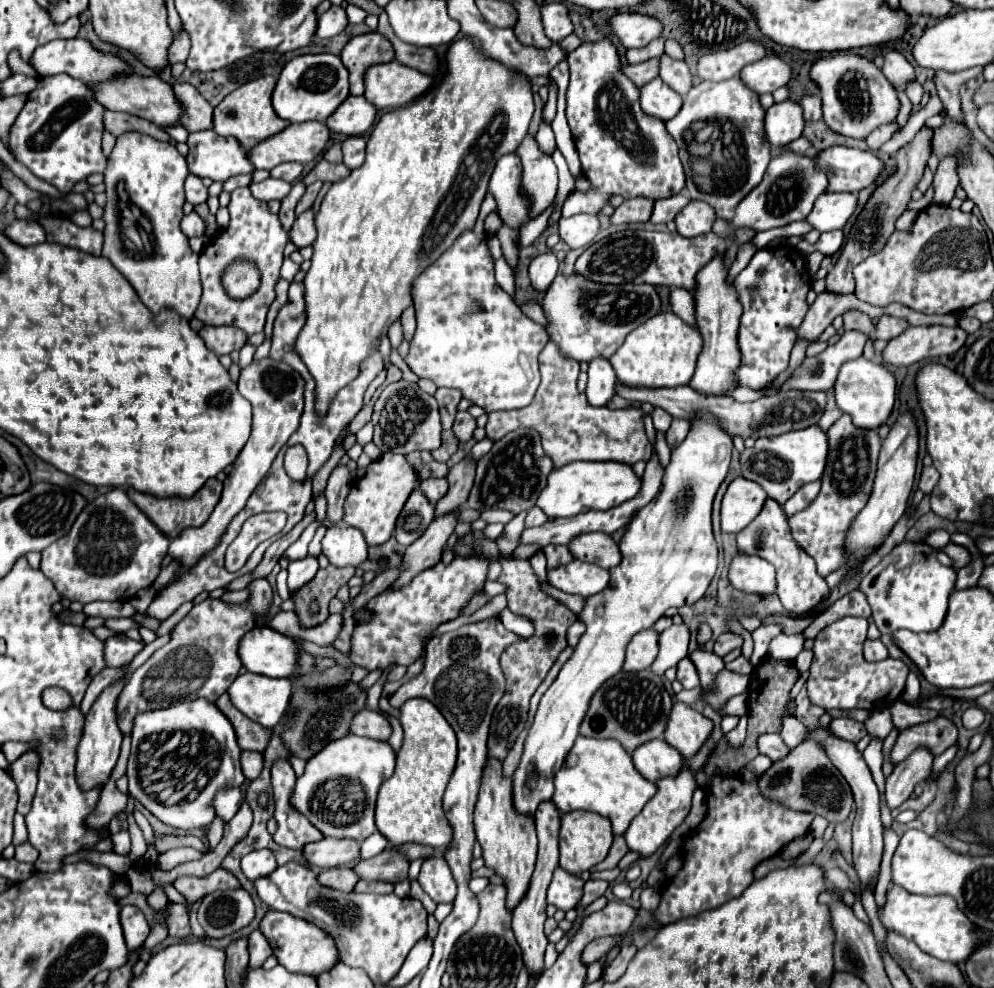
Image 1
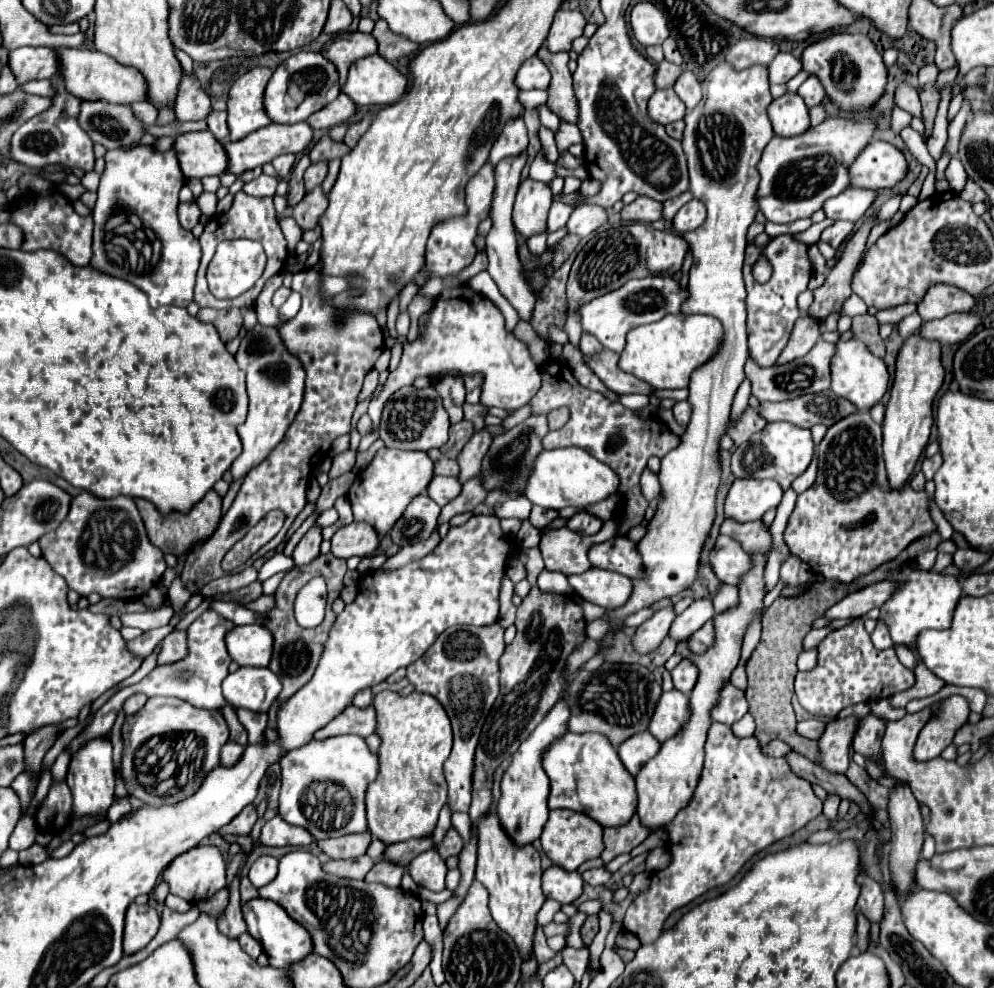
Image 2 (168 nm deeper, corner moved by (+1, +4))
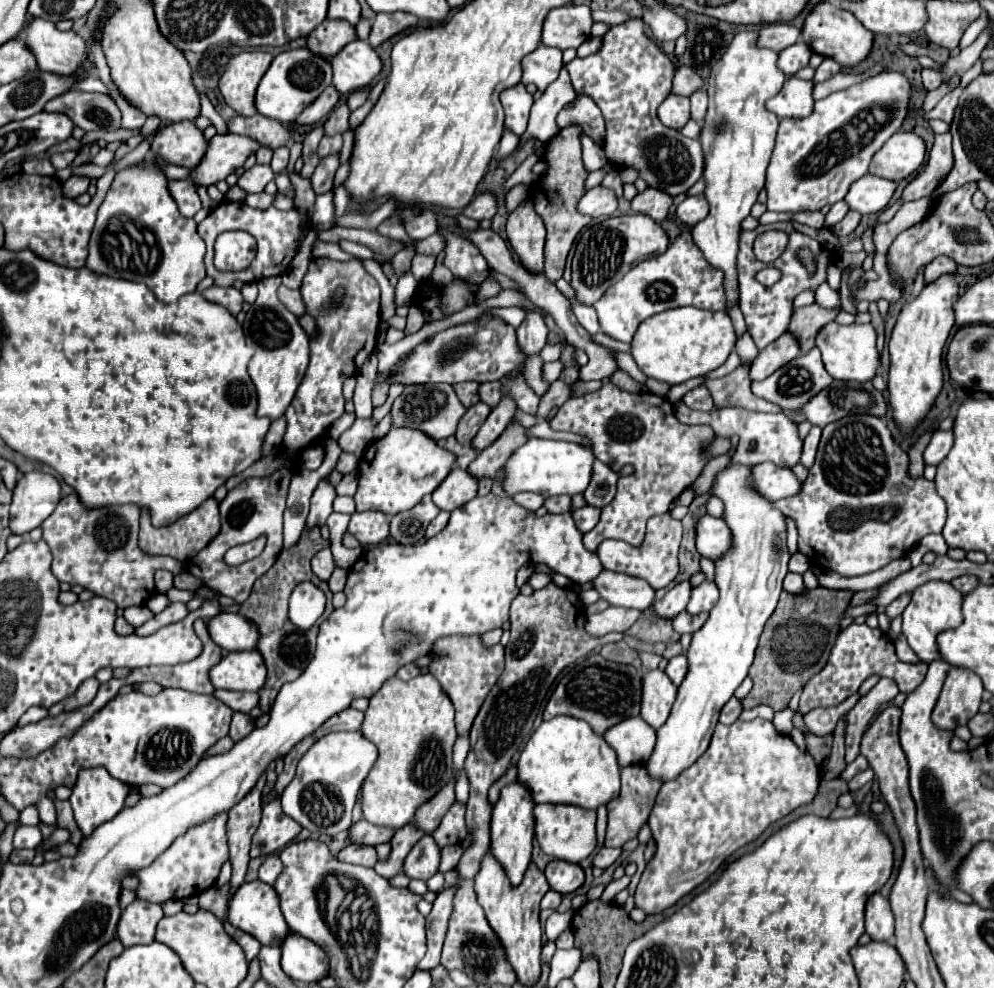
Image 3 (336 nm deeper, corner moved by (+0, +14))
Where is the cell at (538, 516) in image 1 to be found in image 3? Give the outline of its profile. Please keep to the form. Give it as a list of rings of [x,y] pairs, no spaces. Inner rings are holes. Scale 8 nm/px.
[[[565,496],[547,498],[547,500],[545,500],[545,508],[547,508],[551,514],[565,514],[565,512],[571,512],[571,498],[565,498]]]

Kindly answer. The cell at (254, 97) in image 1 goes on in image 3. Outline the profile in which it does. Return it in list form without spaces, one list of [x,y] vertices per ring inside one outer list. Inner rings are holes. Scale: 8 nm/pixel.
[[[241,52],[229,60],[229,66],[219,78],[219,90],[227,106],[241,116],[257,114],[253,94],[273,56],[269,52]]]

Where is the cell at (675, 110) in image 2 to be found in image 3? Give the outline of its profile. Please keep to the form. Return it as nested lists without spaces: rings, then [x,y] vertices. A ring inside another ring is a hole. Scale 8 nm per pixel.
[[[671,94],[659,106],[659,120],[675,130],[681,130],[689,122],[689,114],[689,98],[681,98],[677,94]]]

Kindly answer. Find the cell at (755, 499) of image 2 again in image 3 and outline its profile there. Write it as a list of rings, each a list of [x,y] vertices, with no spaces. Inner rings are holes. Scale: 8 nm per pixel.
[[[773,462],[753,466],[753,478],[759,492],[773,502],[801,492],[801,482],[793,474],[793,470],[775,466]]]

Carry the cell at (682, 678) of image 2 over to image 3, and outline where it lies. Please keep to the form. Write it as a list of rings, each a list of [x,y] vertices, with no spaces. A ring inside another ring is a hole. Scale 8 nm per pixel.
[[[683,654],[671,658],[669,664],[667,664],[667,668],[665,668],[665,674],[671,678],[673,684],[681,684],[681,680],[687,674],[687,658]]]

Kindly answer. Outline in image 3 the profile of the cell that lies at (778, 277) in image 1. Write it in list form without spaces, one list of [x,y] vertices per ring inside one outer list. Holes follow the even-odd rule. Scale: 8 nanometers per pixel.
[[[775,222],[775,224],[767,224],[767,226],[757,226],[755,230],[743,230],[741,232],[741,238],[739,238],[739,252],[737,252],[737,272],[739,272],[739,308],[745,316],[745,322],[747,322],[747,330],[749,334],[753,336],[755,344],[759,350],[763,350],[767,344],[771,344],[773,340],[777,340],[783,332],[787,332],[787,326],[789,326],[789,320],[791,320],[791,314],[793,314],[793,298],[799,294],[799,292],[805,292],[805,290],[817,290],[821,282],[827,280],[827,268],[829,264],[835,260],[835,256],[831,256],[831,252],[827,248],[823,248],[815,238],[807,236],[807,234],[801,234],[801,232],[795,232],[791,228],[791,222]],[[775,228],[781,228],[789,234],[789,244],[787,244],[787,250],[773,262],[775,268],[779,268],[783,272],[783,278],[767,288],[763,284],[757,282],[757,272],[763,270],[767,264],[765,262],[759,262],[753,254],[753,240],[761,234],[761,232],[767,232],[767,230],[775,230]],[[801,246],[807,246],[813,250],[815,254],[815,260],[817,260],[817,274],[815,276],[809,276],[807,270],[803,268],[803,264],[797,260],[797,250]]]

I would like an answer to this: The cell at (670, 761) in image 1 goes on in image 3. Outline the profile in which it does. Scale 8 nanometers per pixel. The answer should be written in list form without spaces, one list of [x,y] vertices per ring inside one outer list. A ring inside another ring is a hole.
[[[639,716],[627,718],[603,734],[605,742],[615,750],[621,766],[645,764],[655,746],[655,730],[647,726]]]

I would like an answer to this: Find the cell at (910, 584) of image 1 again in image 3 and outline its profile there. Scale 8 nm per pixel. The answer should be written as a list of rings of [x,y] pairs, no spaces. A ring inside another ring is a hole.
[[[927,582],[913,592],[913,598],[903,612],[903,634],[907,636],[909,646],[919,656],[921,662],[931,664],[941,658],[937,650],[937,634],[957,628],[963,622],[961,602],[963,594],[957,592],[949,582]]]

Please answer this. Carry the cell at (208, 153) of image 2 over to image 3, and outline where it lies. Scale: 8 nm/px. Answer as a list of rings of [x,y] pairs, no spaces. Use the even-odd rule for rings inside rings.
[[[193,122],[163,126],[151,138],[151,152],[155,156],[183,168],[195,168],[201,162],[205,150],[207,140]]]

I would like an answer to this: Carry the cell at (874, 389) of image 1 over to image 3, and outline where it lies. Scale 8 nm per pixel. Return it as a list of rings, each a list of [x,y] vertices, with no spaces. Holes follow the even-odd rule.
[[[837,322],[825,324],[815,340],[815,346],[823,354],[825,370],[835,380],[855,380],[855,382],[867,382],[873,380],[879,366],[879,354],[875,348],[875,330],[871,324],[851,324],[841,326]]]

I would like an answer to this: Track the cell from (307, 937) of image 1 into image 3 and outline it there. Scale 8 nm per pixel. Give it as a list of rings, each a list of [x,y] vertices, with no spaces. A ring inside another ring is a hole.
[[[261,880],[243,882],[235,890],[235,894],[229,900],[227,920],[235,928],[239,928],[239,930],[243,930],[243,932],[247,932],[251,936],[255,936],[265,946],[281,946],[281,942],[285,940],[285,936],[289,934],[289,926],[285,924],[285,918],[283,918],[283,914],[279,910],[277,892],[273,890],[273,886],[269,886],[269,884],[261,882]]]

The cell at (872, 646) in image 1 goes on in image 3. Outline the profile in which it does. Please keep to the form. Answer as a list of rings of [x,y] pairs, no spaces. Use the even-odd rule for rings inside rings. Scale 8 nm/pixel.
[[[909,592],[909,594],[901,594],[901,598],[895,598],[895,600],[887,606],[887,616],[889,616],[889,618],[895,618],[895,616],[903,614],[903,610],[905,610],[905,606],[907,606],[911,594],[913,594],[913,592]]]

